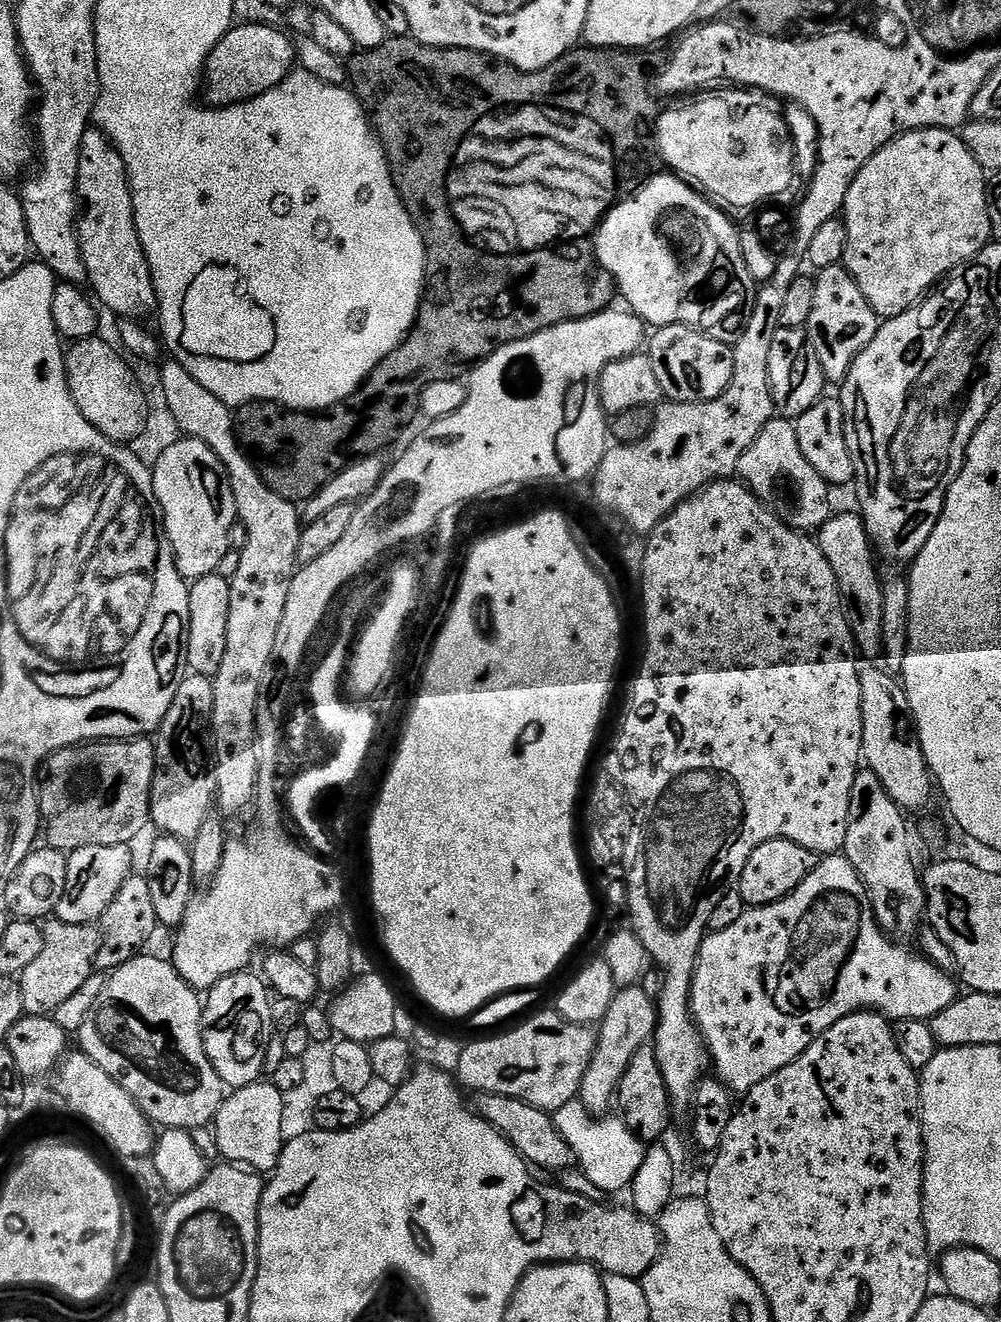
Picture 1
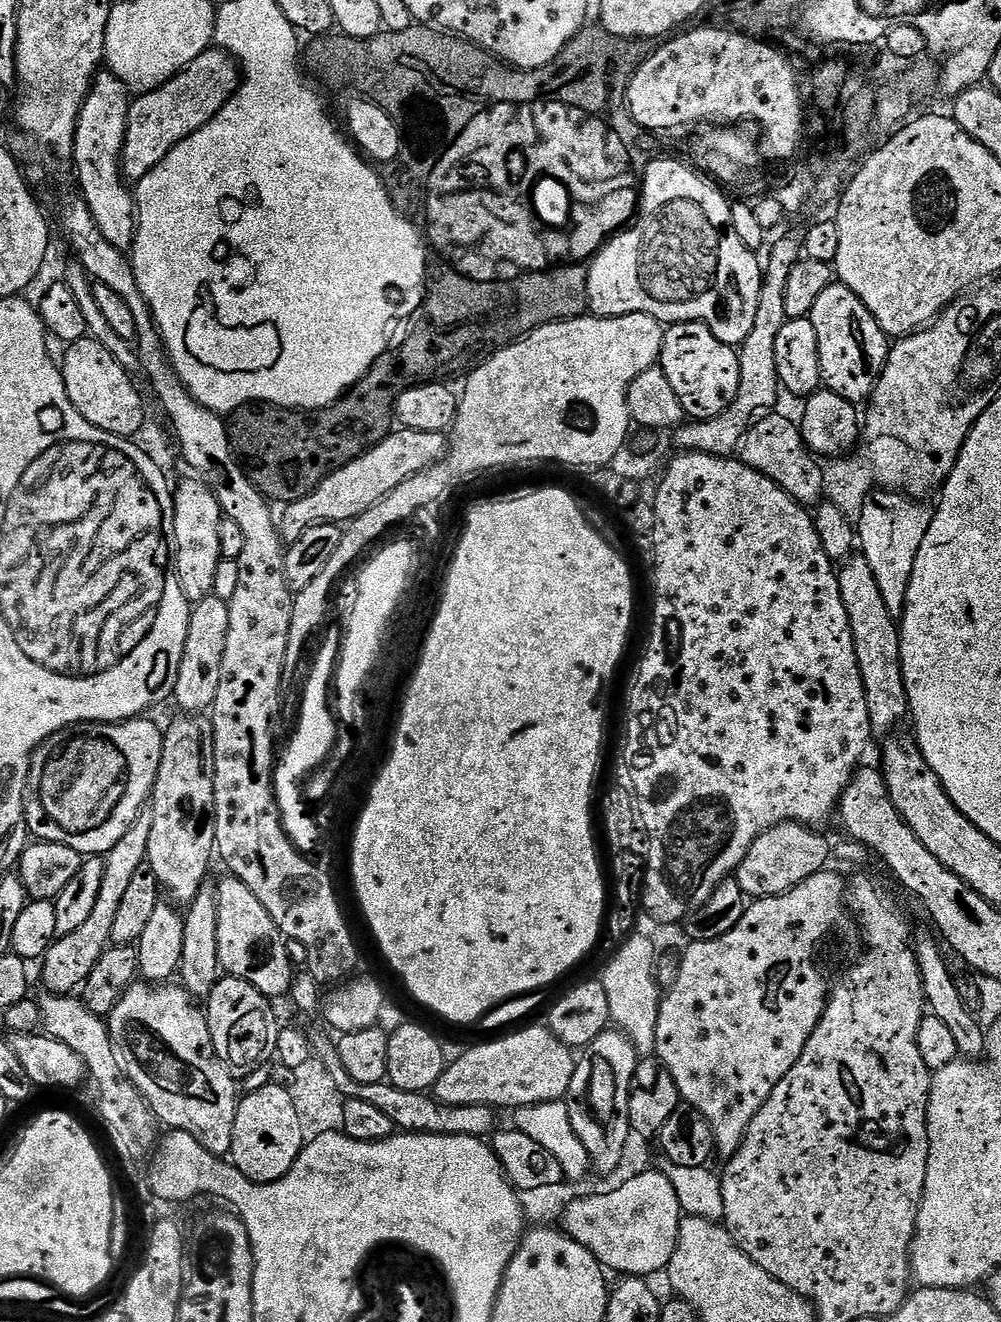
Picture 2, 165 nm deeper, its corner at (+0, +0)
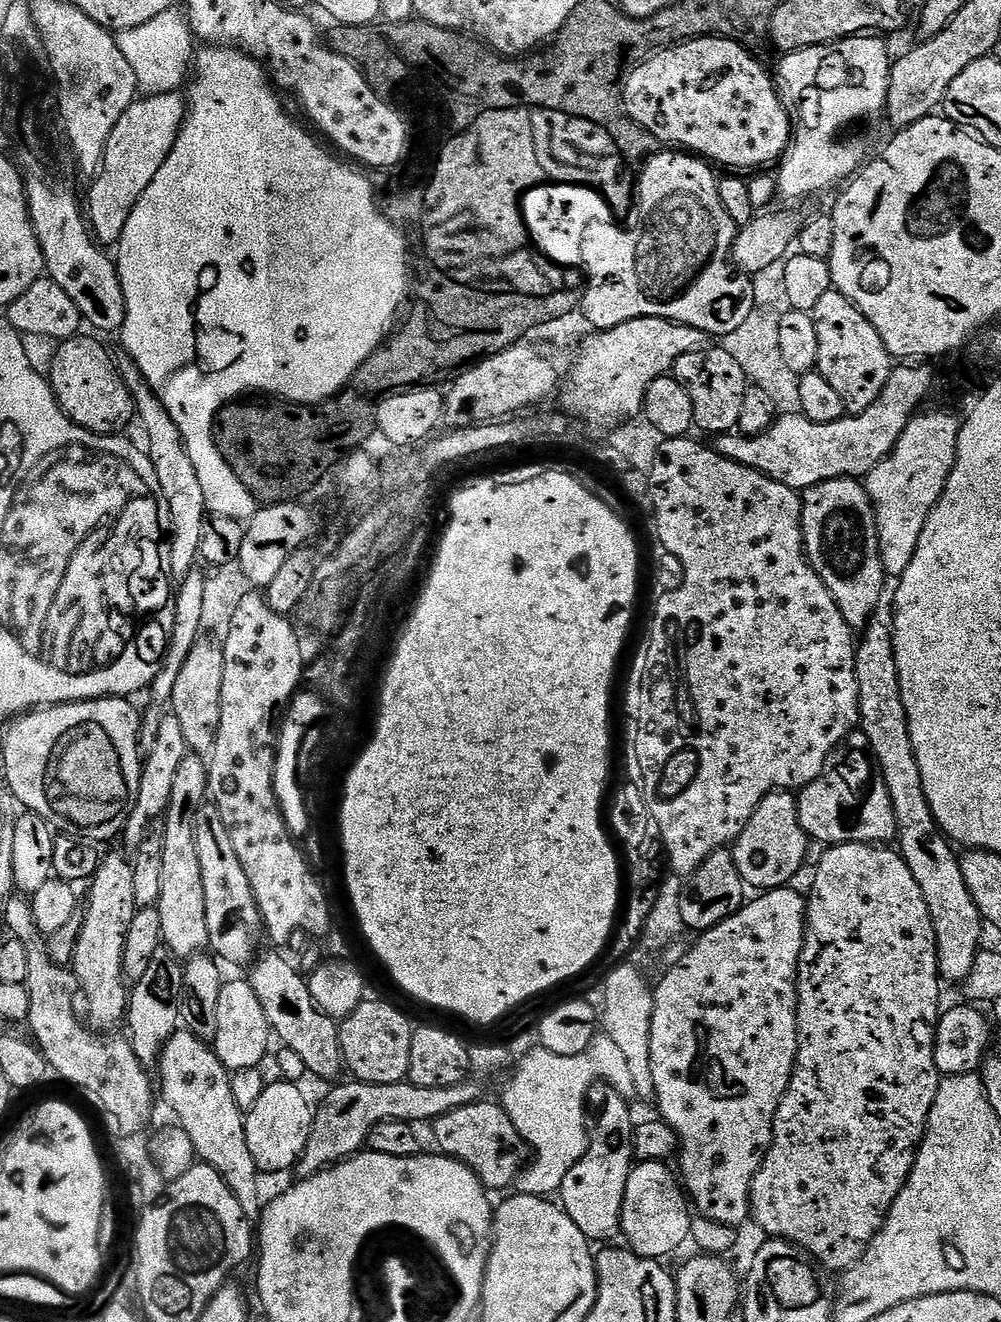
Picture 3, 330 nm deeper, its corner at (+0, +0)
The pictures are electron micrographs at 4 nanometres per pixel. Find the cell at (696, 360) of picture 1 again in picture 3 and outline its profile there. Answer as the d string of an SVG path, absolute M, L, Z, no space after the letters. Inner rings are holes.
M723 346L712 347L696 348L682 354L676 363L674 375L676 381L686 390L686 394L690 394L690 402L694 402L695 427L704 432L712 432L711 434L723 434L739 429L742 398L750 381Z

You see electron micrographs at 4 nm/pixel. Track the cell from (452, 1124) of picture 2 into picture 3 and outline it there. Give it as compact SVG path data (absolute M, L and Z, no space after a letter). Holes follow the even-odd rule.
M266 952L251 965L250 983L254 994L258 994L258 1002L262 1002L262 1010L266 1010L269 1029L283 1047L295 1050L302 1057L309 1072L326 1081L335 1081L335 1076L342 1072L337 1021L322 1012L314 998L310 998L308 981L291 959L283 960L276 952Z

